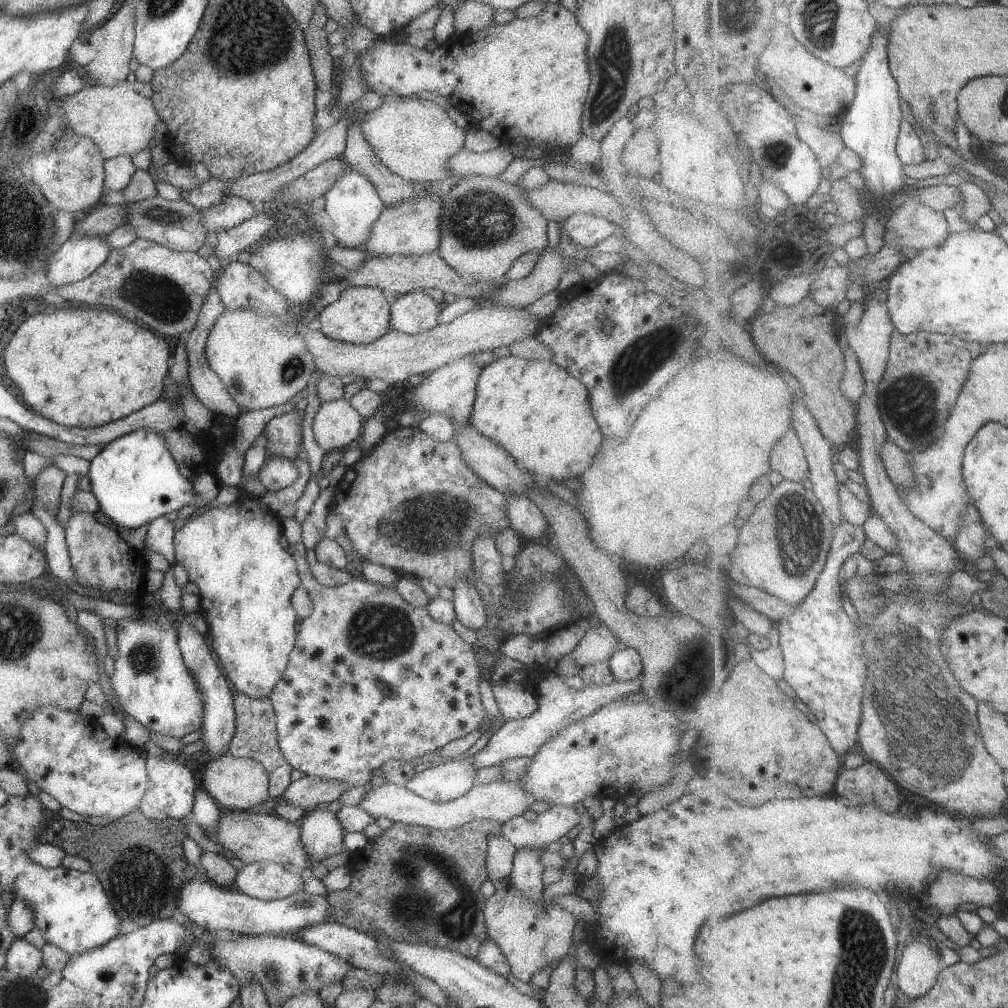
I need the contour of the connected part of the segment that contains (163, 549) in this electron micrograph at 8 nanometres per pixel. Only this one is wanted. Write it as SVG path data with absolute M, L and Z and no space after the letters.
M159 516L151 524L148 524L142 551L161 554L164 560L171 564L174 562L173 536L172 522L169 522L165 516Z

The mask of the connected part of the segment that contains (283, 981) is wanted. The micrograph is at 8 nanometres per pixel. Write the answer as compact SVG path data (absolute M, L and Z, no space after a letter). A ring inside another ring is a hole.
M207 931L209 934L209 954L212 960L217 960L221 968L231 972L238 982L251 982L257 980L265 992L268 1005L282 1006L283 1002L291 996L299 996L305 992L318 992L333 982L342 982L345 974L351 970L343 958L333 956L320 950L318 947L304 944L295 936L255 936L247 937L236 934L217 934ZM273 968L275 978L273 982L267 980L267 970Z

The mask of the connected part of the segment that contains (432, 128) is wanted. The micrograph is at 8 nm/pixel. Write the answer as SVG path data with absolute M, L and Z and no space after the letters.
M389 94L379 106L363 114L359 130L389 172L419 186L449 177L445 164L457 150L464 148L466 132L457 128L437 104L411 97Z

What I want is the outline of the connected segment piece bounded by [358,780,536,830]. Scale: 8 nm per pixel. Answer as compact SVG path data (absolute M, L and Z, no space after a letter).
M496 781L487 785L472 786L464 796L450 802L429 802L413 795L405 787L393 783L384 783L382 786L370 787L361 798L358 808L365 810L373 819L387 818L392 823L418 825L429 829L454 829L476 819L490 819L505 822L512 817L520 816L536 802L523 792L523 788L514 782Z

